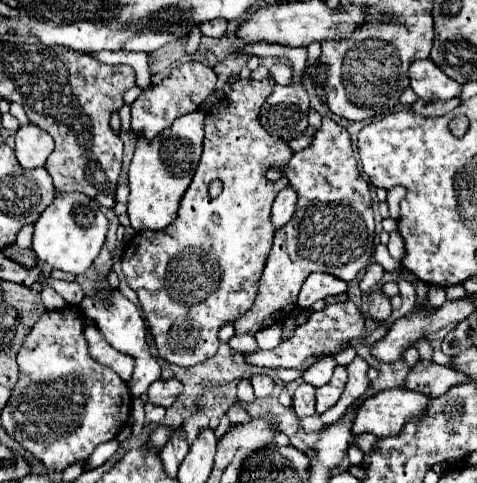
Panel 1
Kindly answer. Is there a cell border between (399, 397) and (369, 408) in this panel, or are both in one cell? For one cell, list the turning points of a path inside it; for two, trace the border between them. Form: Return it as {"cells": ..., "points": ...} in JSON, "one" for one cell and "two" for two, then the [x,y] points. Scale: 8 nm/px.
{"cells":"one","points":[[384,401]]}

